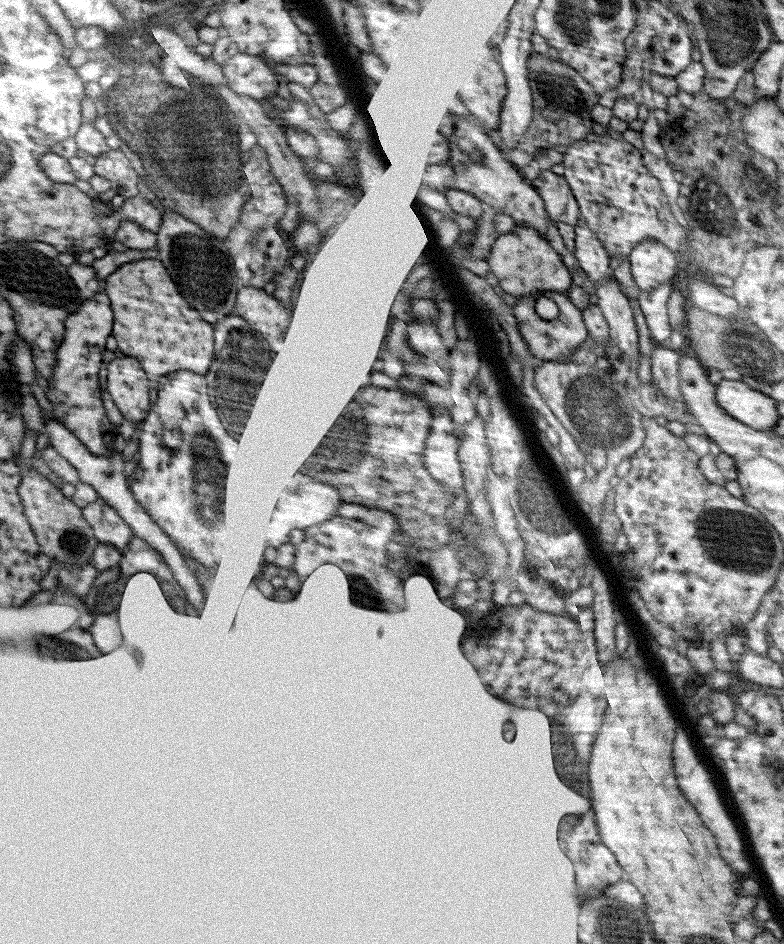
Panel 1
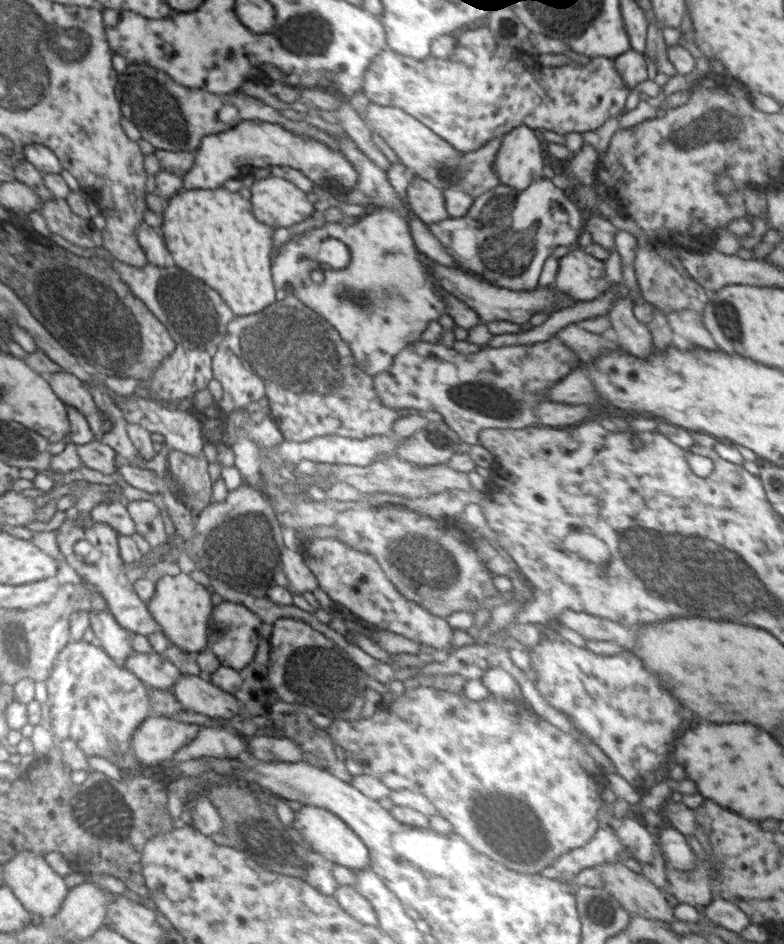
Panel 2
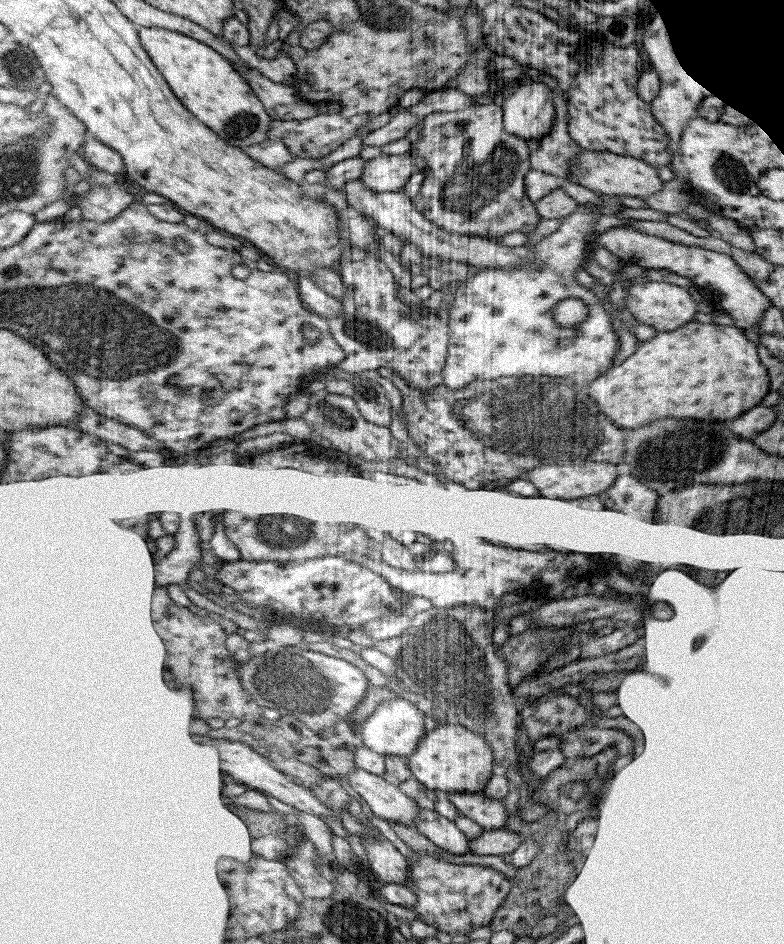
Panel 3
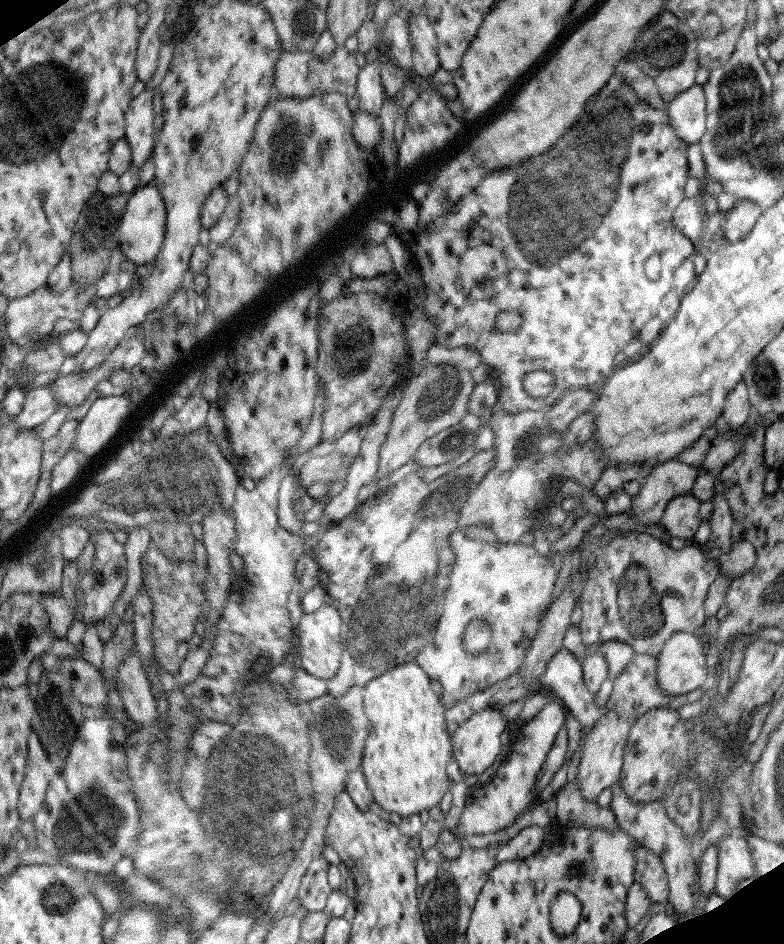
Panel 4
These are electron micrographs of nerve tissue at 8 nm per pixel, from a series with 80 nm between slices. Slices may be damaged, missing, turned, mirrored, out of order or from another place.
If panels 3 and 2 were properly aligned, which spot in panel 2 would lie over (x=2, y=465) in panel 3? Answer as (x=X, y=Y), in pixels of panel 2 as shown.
(x=679, y=746)

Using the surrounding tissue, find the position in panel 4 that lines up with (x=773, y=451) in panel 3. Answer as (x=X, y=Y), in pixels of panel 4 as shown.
(x=336, y=813)

